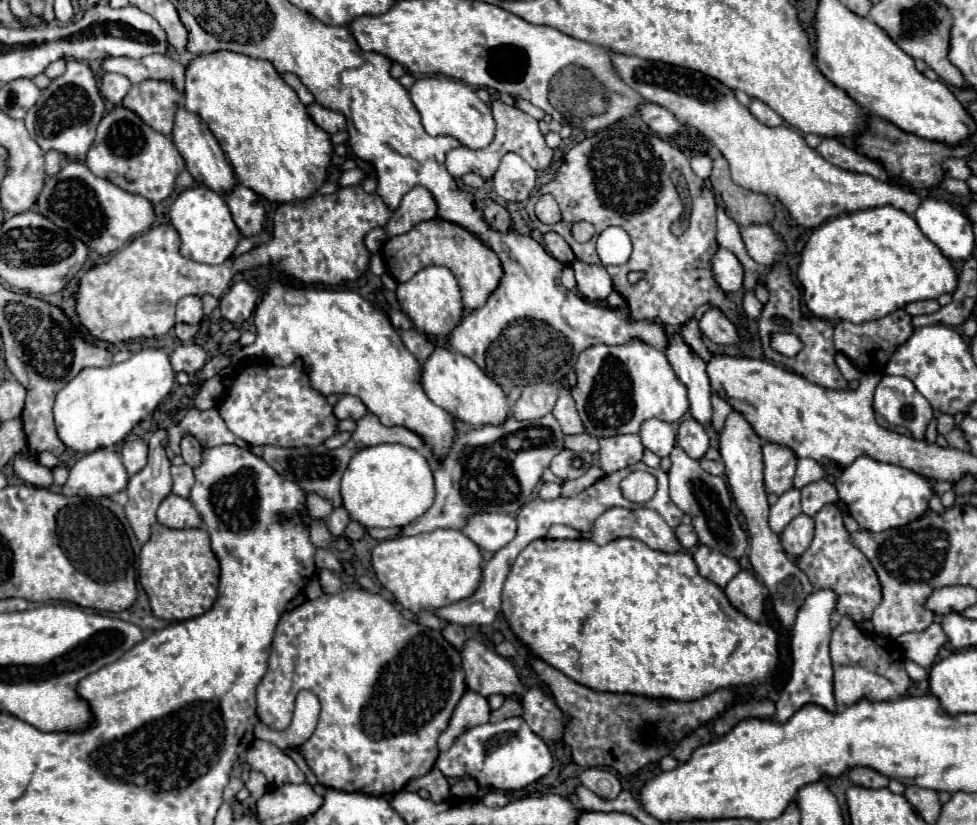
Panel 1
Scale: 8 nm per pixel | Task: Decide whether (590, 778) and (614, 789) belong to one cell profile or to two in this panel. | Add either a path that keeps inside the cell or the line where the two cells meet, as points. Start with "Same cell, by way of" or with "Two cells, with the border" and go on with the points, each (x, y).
Same cell, by way of (603, 775), (615, 784)

